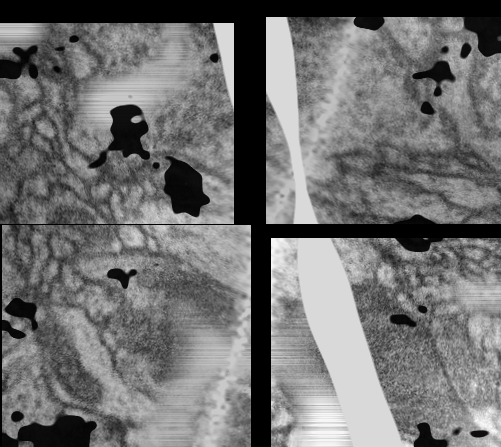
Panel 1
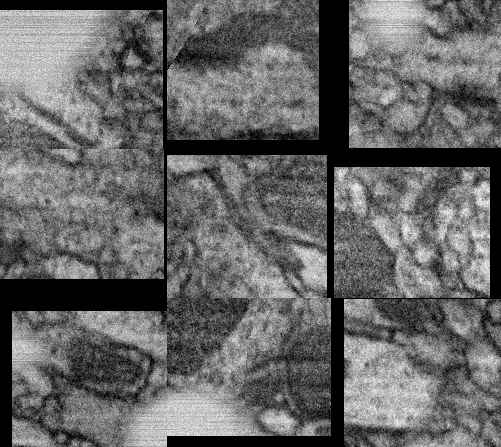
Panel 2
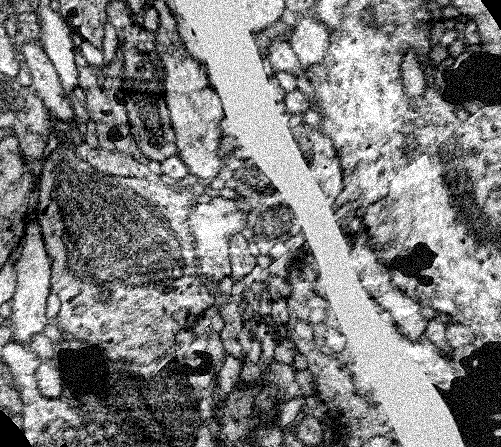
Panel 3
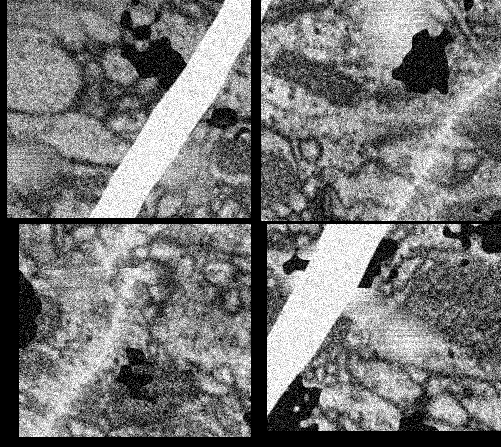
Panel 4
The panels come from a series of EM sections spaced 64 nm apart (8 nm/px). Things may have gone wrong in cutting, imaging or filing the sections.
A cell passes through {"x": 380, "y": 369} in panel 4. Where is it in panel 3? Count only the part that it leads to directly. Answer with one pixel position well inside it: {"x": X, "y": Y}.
{"x": 13, "y": 187}

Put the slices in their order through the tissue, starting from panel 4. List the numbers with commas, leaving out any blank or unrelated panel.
4, 3, 2, 1

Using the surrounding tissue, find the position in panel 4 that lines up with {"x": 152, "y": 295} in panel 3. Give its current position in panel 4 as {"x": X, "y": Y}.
{"x": 63, "y": 337}

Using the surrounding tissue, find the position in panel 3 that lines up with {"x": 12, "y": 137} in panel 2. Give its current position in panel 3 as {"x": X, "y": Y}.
{"x": 153, "y": 221}

